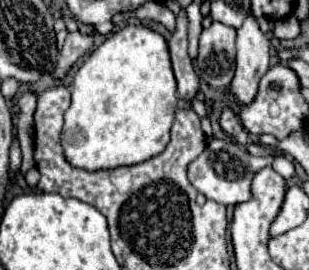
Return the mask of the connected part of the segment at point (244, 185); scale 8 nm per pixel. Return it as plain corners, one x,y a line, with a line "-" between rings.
208,140
206,150
188,166
188,180
208,200
224,206
236,206
240,202
248,202
248,198
252,196
252,178
256,176
256,170
262,170
270,164
270,156
254,156
246,150
246,146
240,146
236,142

